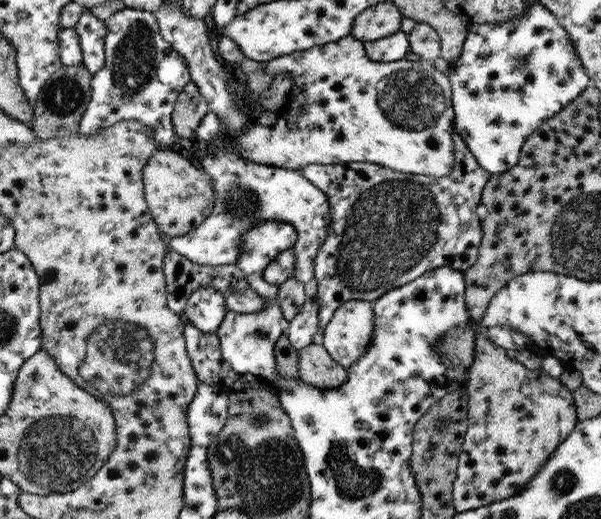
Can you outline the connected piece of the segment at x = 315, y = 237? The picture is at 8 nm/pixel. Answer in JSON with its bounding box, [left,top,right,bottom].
[169,147,332,298]

